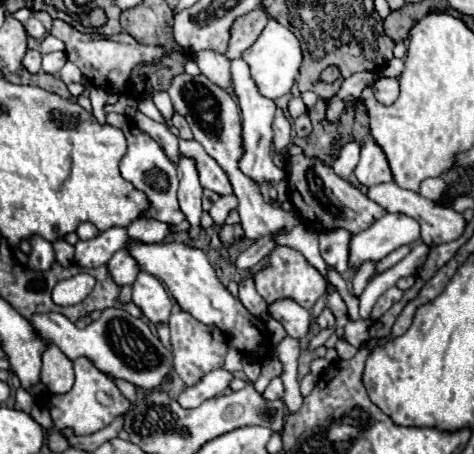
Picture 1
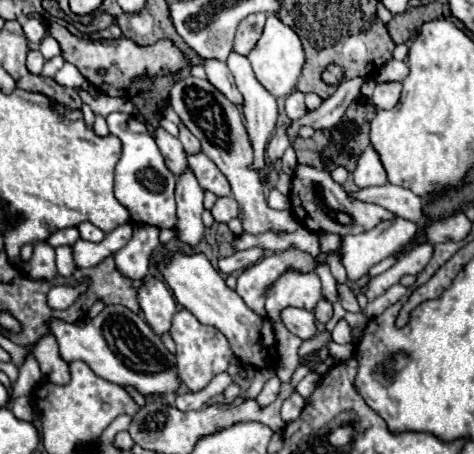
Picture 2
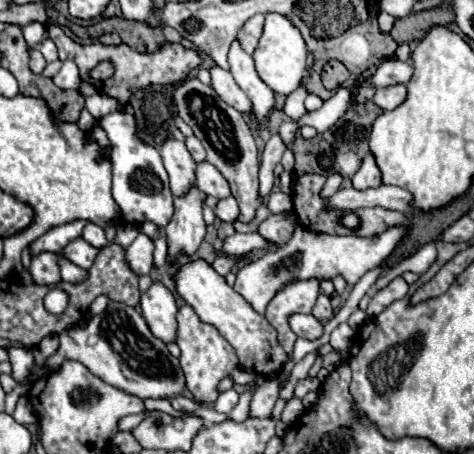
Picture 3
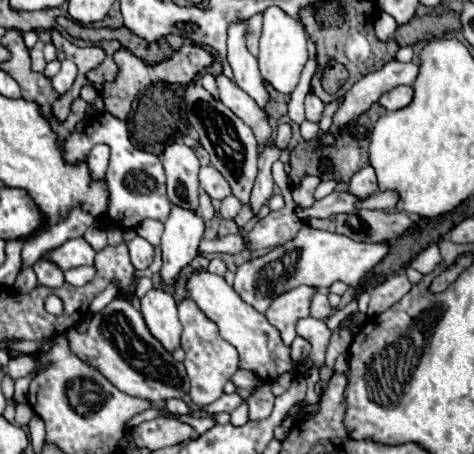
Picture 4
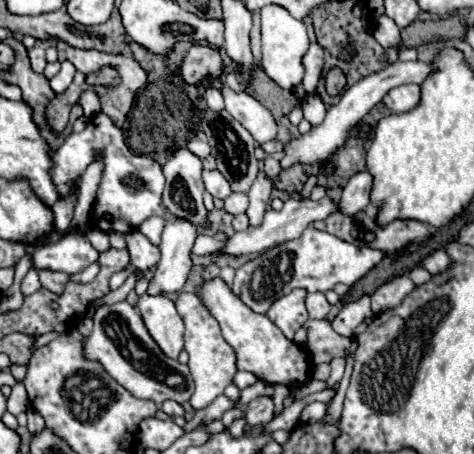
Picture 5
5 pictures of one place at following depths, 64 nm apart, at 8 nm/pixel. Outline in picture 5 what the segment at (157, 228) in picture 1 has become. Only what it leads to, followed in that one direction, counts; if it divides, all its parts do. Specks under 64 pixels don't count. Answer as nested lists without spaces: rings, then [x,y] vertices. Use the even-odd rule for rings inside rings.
[[[138,230],[126,234],[126,246],[130,252],[130,262],[138,270],[148,270],[160,260],[160,250],[158,246],[150,244],[146,236],[142,236]]]

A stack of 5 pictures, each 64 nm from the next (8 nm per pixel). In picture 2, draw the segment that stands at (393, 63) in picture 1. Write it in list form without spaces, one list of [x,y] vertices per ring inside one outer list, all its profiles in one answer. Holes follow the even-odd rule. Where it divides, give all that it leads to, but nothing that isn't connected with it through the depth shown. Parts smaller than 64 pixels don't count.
[[[390,60],[388,64],[384,64],[378,74],[376,74],[376,82],[390,82],[390,80],[398,80],[402,82],[404,78],[408,76],[408,66],[406,62],[400,62],[400,60]]]

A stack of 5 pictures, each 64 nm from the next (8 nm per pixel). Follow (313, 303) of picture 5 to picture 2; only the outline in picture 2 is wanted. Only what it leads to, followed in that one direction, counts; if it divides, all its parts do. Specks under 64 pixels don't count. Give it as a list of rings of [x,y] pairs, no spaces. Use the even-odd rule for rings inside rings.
[[[326,298],[320,300],[314,308],[314,316],[316,316],[318,322],[328,322],[332,318],[332,304]]]

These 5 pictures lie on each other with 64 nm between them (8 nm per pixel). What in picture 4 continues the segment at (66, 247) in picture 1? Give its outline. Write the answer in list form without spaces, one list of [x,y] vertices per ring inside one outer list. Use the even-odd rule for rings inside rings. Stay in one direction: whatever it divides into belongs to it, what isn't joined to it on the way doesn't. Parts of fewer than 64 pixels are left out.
[[[86,266],[86,268],[70,268],[64,272],[66,282],[70,282],[72,286],[84,286],[86,282],[90,282],[94,278],[94,268]]]

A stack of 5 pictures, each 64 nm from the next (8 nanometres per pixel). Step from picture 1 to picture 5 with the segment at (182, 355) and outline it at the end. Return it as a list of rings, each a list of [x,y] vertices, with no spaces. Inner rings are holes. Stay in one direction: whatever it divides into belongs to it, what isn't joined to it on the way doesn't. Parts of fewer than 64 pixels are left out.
[[[182,292],[176,300],[176,310],[186,326],[184,350],[190,356],[188,368],[190,368],[190,374],[196,384],[196,390],[190,398],[190,404],[196,410],[200,410],[200,408],[206,408],[214,398],[218,398],[228,384],[232,384],[234,374],[238,372],[236,370],[236,352],[232,352],[232,346],[222,338],[216,318],[204,308],[204,304],[198,300],[196,294]]]

